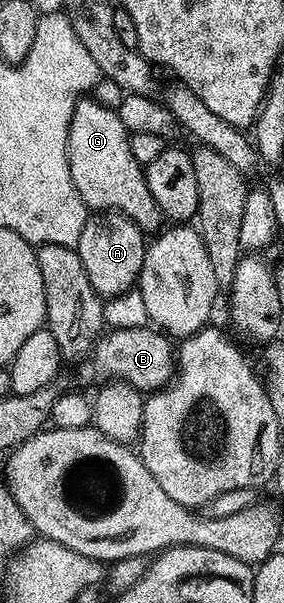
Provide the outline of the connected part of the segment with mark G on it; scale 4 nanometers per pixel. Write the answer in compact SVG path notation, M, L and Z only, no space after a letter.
M92 96L79 97L75 104L69 134L71 179L74 180L79 196L82 197L90 211L117 210L120 214L127 215L140 230L157 232L162 229L163 215L155 204L155 196L151 196L151 192L147 188L145 167L139 164L139 160L135 160L135 155L131 152L129 136L129 129L123 124L123 120L119 120L114 107L104 106L102 102L98 102Z

